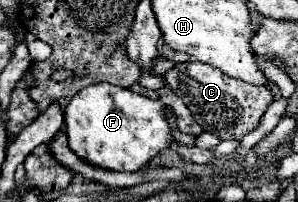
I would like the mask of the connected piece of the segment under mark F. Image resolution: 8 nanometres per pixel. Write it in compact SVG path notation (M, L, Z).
M96 83L78 91L66 105L64 125L68 145L80 159L116 171L140 169L150 157L168 149L175 141L164 117L162 101L110 83Z

